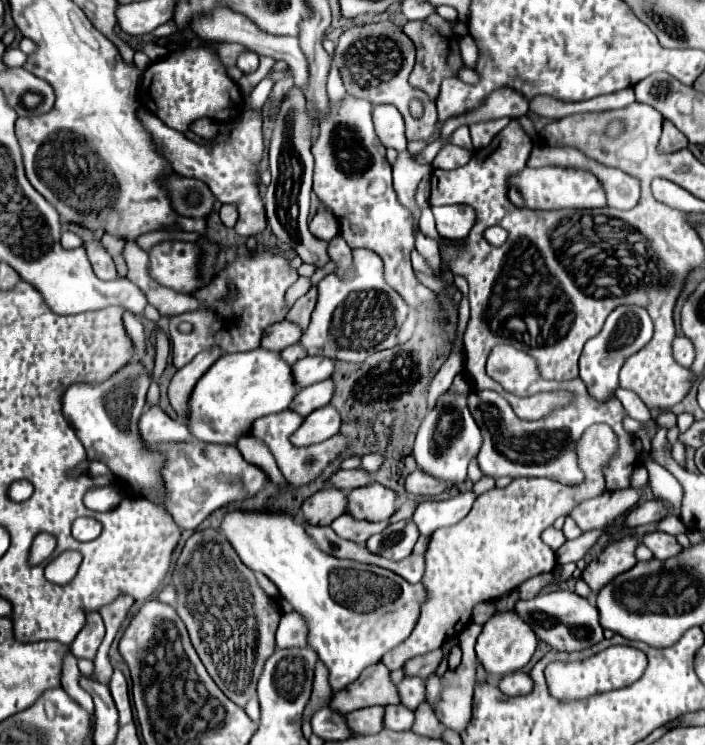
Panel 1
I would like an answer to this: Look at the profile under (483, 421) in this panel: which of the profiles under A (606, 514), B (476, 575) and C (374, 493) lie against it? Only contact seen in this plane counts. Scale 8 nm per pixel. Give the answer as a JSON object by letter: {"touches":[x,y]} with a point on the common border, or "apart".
{"A":{"touches":[617,490]},"B":{"touches":[577,460]},"C":"apart"}

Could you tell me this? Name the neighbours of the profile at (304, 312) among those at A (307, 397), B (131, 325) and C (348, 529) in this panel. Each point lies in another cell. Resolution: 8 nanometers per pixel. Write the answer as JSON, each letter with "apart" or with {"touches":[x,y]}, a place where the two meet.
{"A":"apart","B":"apart","C":"apart"}

